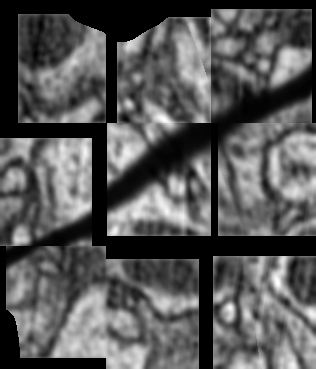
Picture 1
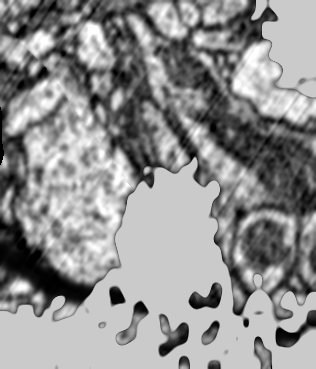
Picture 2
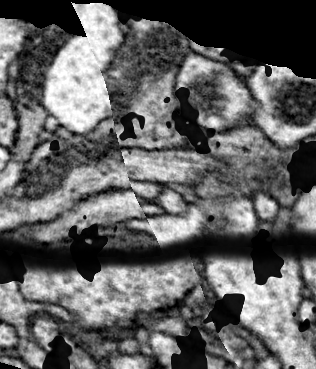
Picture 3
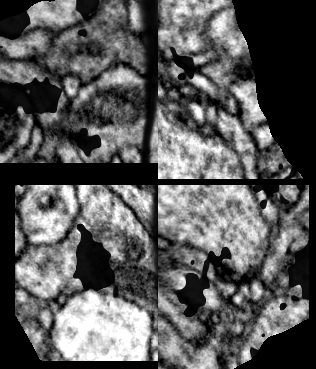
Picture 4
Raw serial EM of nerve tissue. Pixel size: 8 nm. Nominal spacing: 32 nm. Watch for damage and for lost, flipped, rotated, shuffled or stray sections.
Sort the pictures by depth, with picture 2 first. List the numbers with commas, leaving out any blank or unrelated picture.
2, 3, 1, 4

